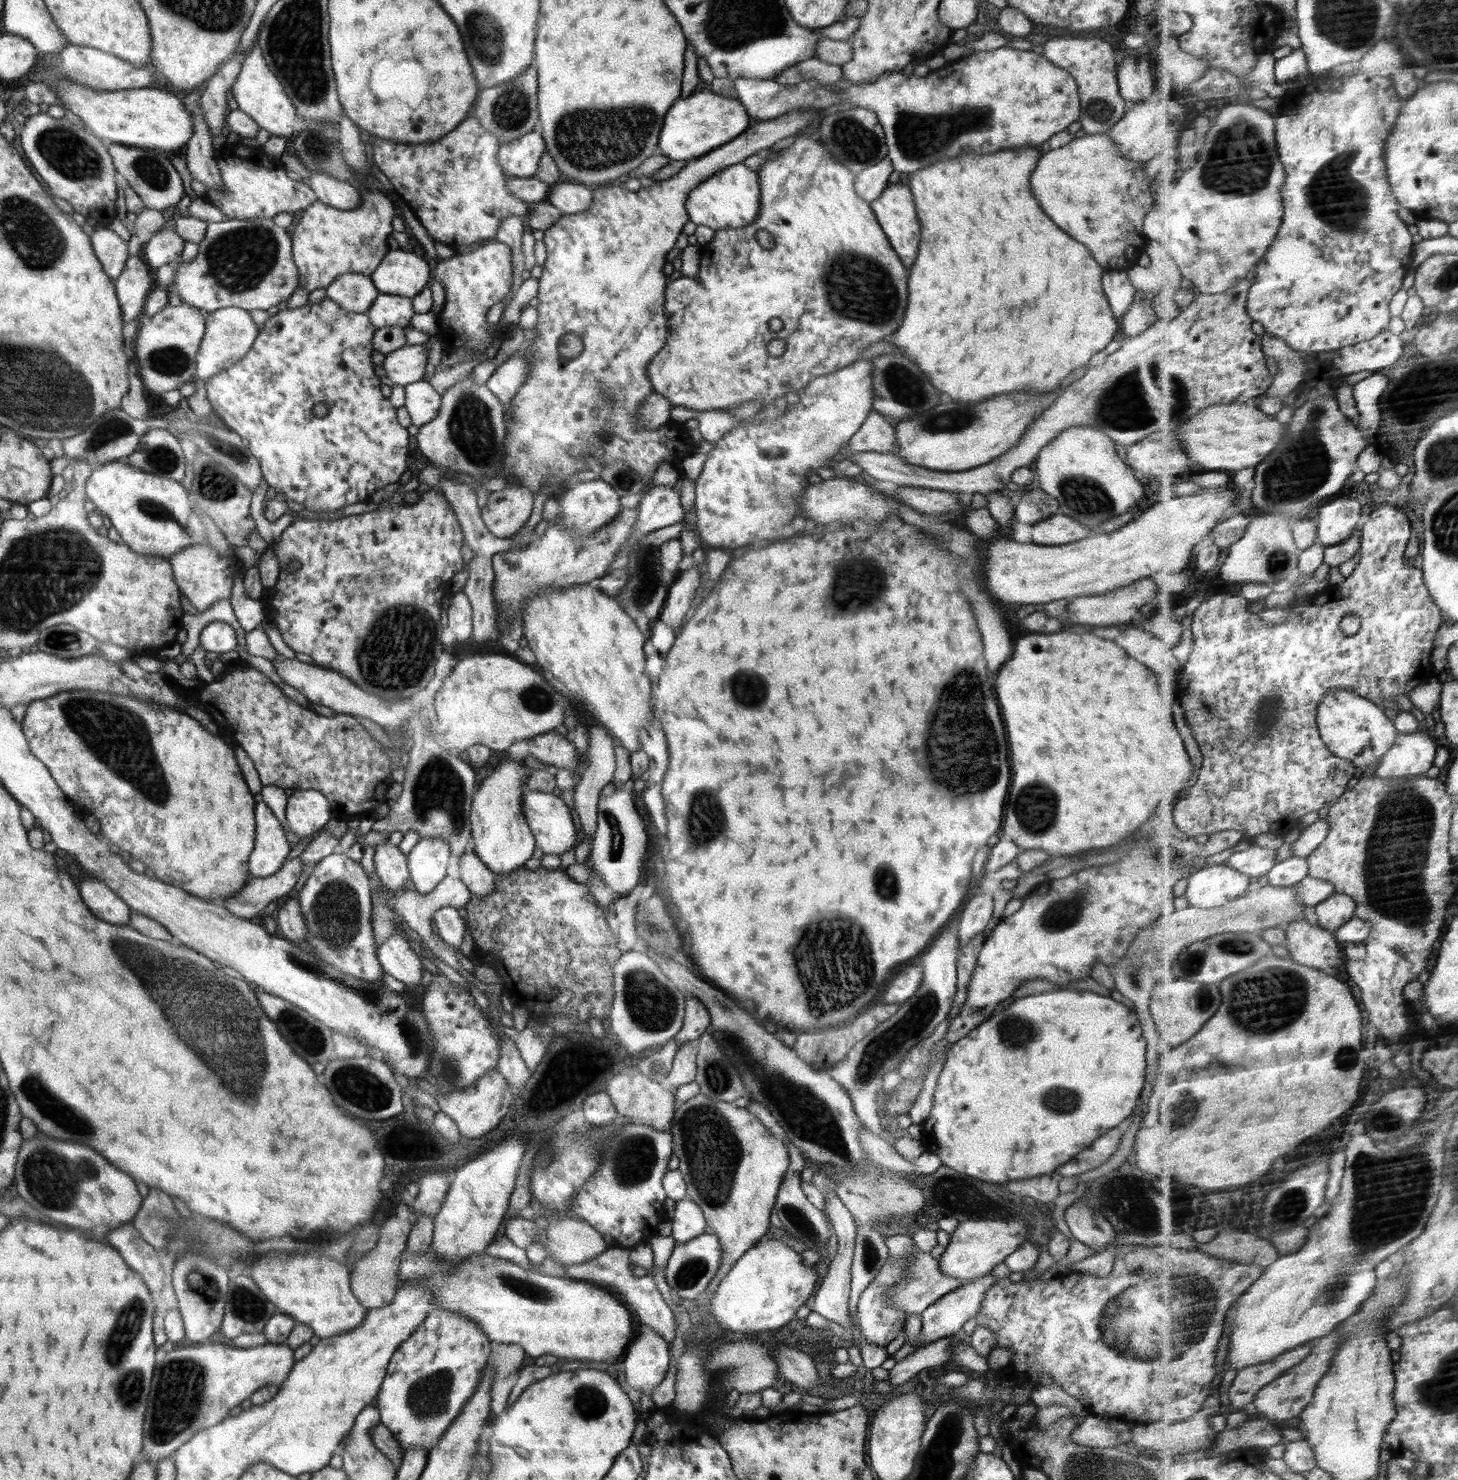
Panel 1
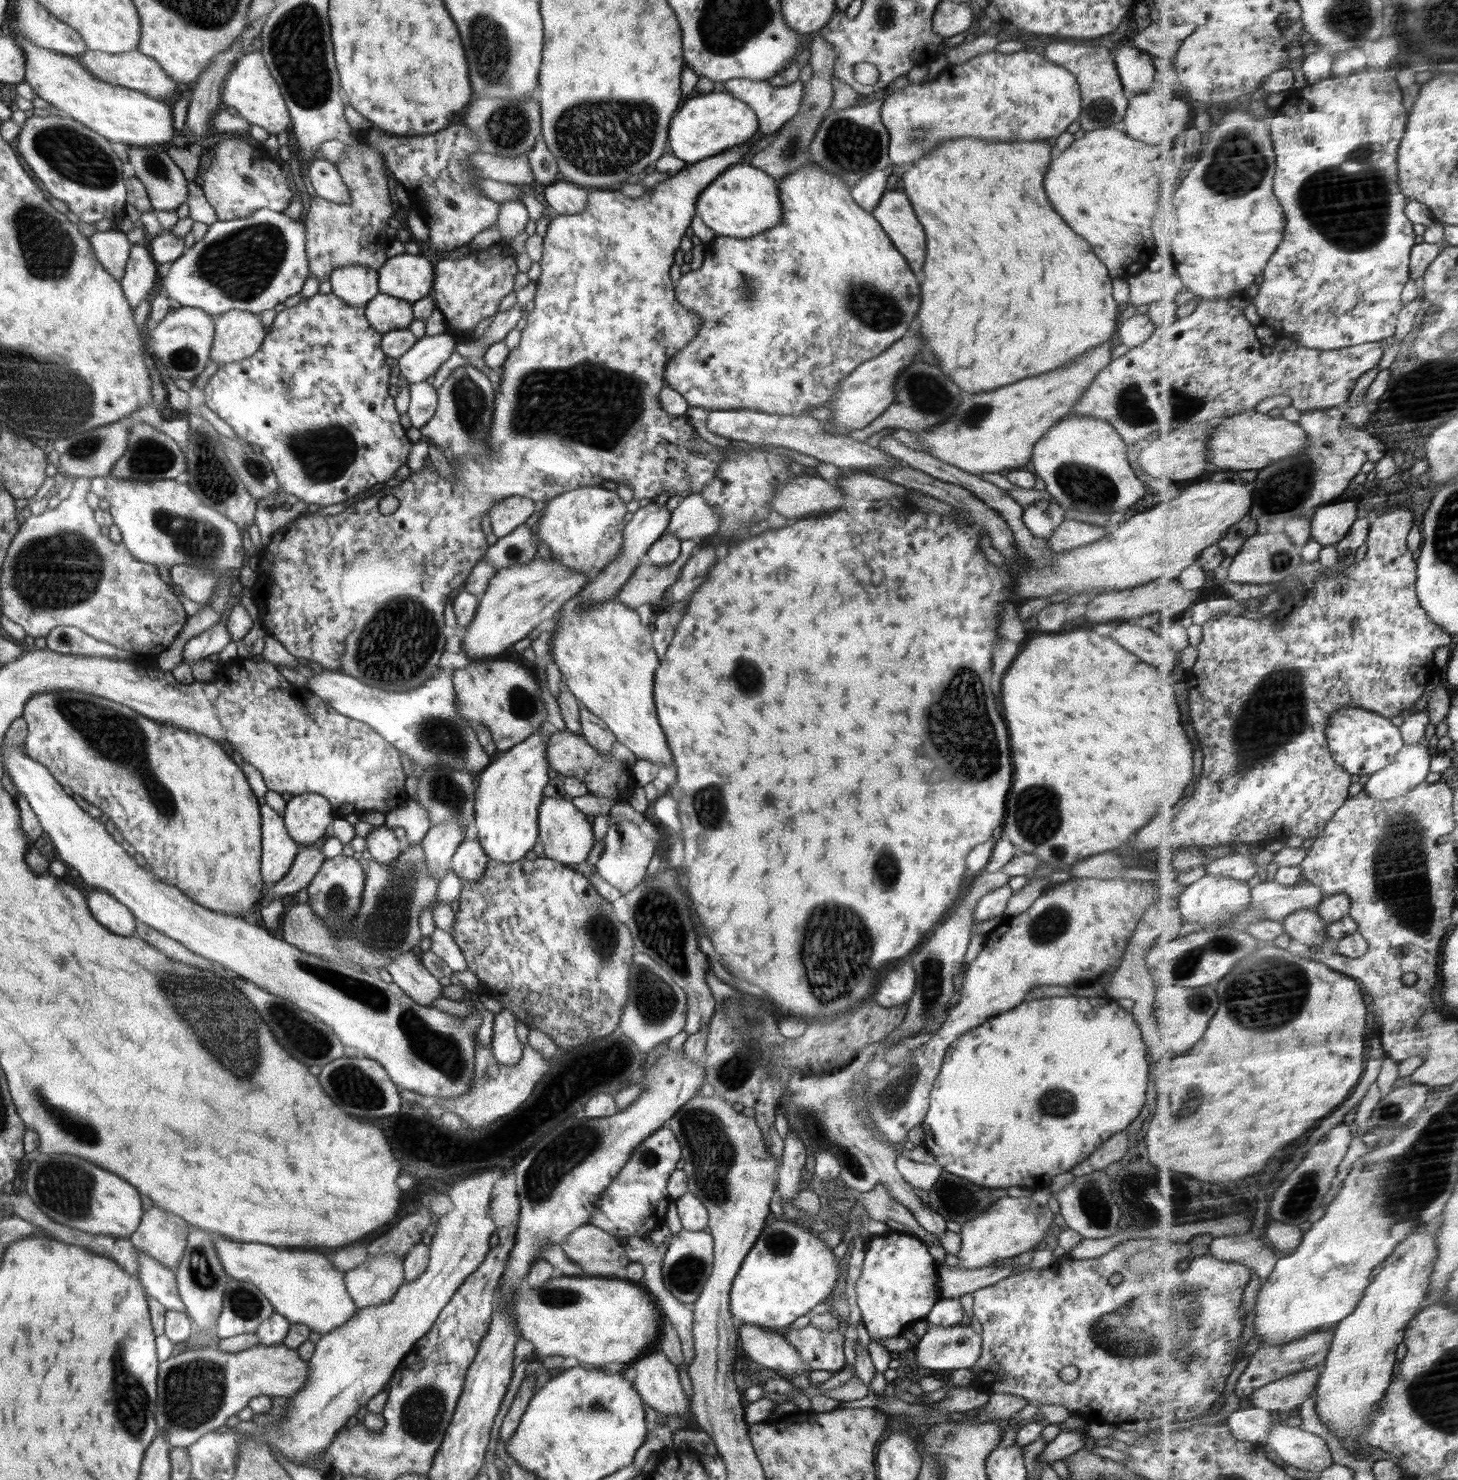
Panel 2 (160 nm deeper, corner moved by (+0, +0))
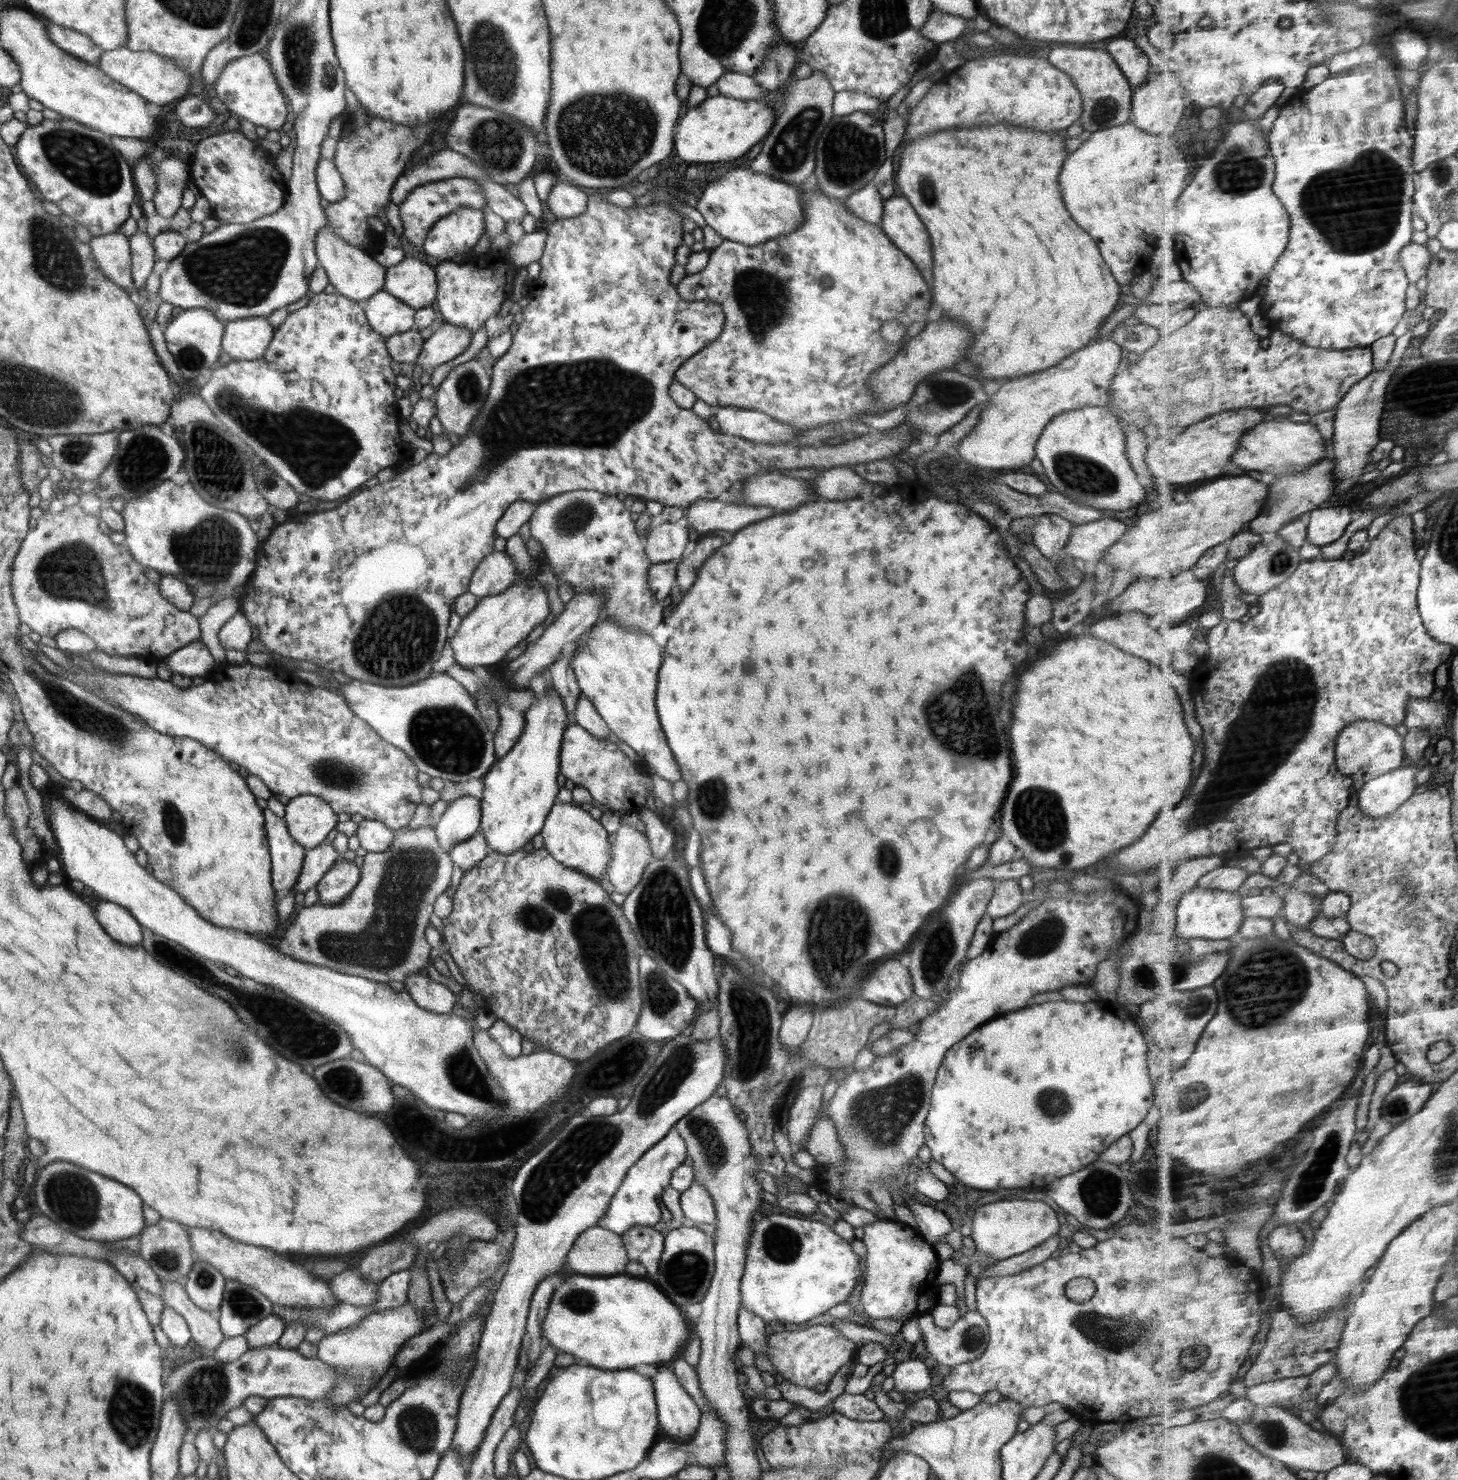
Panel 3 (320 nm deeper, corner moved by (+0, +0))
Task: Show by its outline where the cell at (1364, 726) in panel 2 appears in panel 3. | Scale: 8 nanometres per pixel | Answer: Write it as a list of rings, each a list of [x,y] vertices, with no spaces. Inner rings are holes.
[[[1359,720],[1341,732],[1337,748],[1337,761],[1341,773],[1356,782],[1367,783],[1404,765],[1407,757],[1405,737],[1385,722]]]

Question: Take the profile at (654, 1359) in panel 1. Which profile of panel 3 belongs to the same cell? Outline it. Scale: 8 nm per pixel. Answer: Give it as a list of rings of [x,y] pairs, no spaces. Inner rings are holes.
[[[660,1364],[656,1367],[658,1371],[650,1380],[653,1384],[657,1418],[662,1426],[661,1430],[666,1432],[674,1441],[689,1442],[699,1427],[701,1411],[678,1381],[678,1377],[673,1373],[670,1364]]]

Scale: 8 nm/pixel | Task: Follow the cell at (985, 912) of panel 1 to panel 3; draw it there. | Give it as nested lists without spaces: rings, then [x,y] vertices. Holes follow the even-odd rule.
[[[995,879],[995,891],[988,903],[986,915],[990,918],[1002,918],[1016,912],[1024,903],[1019,879]]]

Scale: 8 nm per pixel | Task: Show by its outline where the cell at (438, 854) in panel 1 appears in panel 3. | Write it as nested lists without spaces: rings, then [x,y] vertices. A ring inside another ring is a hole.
[[[463,796],[447,804],[446,811],[436,819],[436,832],[442,851],[449,852],[456,843],[468,840],[479,832],[480,800]]]

